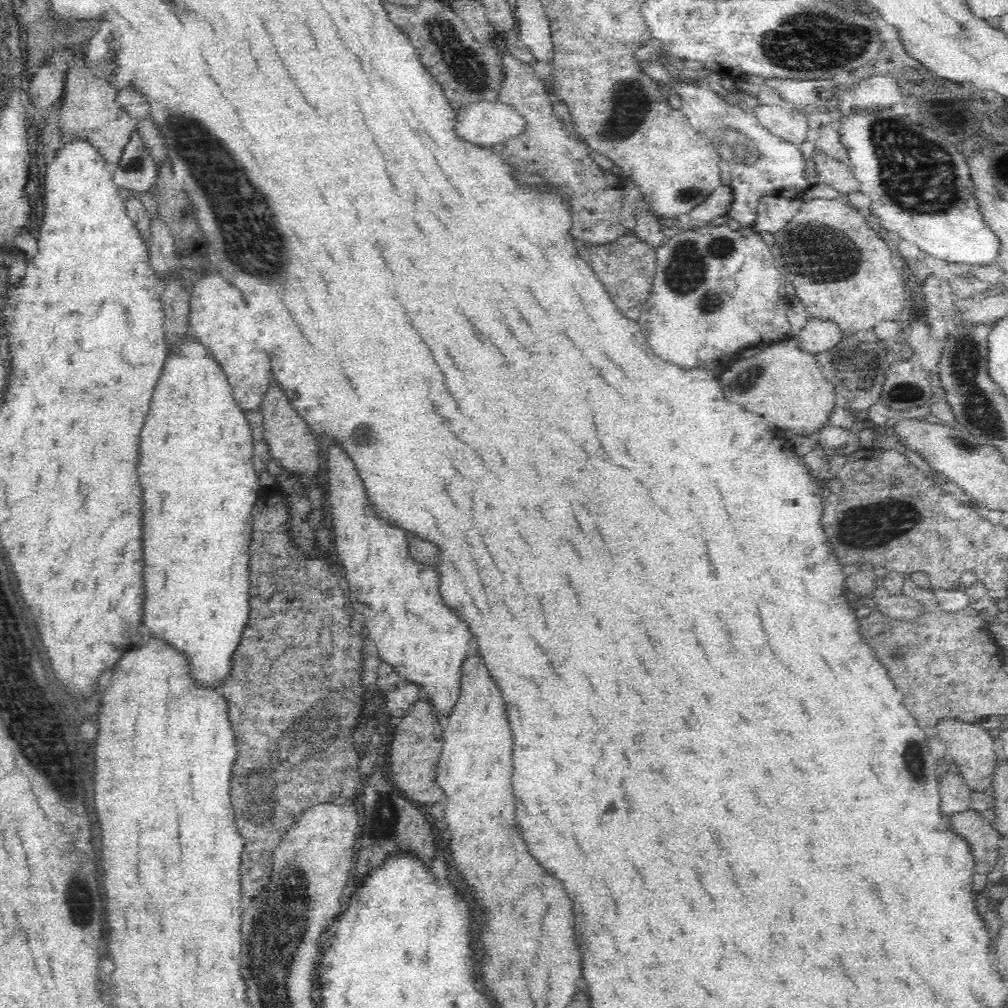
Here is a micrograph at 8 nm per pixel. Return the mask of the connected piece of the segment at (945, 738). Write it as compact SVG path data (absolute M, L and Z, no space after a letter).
M959 718L939 720L938 738L945 744L946 753L950 754L956 765L958 774L973 793L983 792L992 786L996 768L1001 765L1001 754L996 754L993 738L979 723L964 722Z

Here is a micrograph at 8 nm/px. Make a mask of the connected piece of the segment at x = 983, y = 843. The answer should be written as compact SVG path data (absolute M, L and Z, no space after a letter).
M974 806L966 812L952 815L947 825L954 834L962 838L972 853L973 873L988 874L994 870L1000 854L1000 836L991 832L992 823L986 821Z

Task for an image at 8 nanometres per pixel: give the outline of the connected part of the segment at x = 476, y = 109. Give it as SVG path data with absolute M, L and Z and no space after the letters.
M501 100L463 103L457 111L459 123L456 125L456 132L476 145L492 147L500 142L514 139L516 136L522 136L523 132L527 131L528 121L523 113Z

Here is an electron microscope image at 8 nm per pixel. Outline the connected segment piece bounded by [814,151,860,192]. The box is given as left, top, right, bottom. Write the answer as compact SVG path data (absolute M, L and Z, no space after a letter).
M814 152L814 164L818 179L836 188L839 192L854 192L860 184L852 173L851 166L842 163L824 152Z

